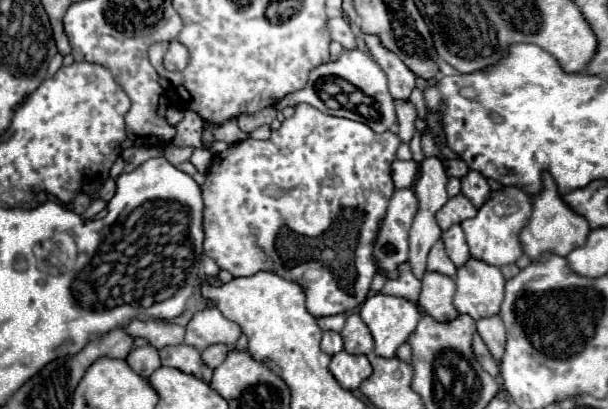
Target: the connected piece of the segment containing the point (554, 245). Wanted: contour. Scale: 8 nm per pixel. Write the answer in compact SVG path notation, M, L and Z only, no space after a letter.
M545 171L543 173L543 189L535 197L531 219L521 229L521 237L519 237L523 251L529 255L529 259L537 259L537 257L541 257L541 253L547 253L547 251L565 257L569 251L573 251L575 247L585 243L589 229L591 227L589 227L587 219L583 219L583 215L575 215L575 211L571 211L571 207L567 207L567 203L563 203L563 197L557 191L553 177Z

